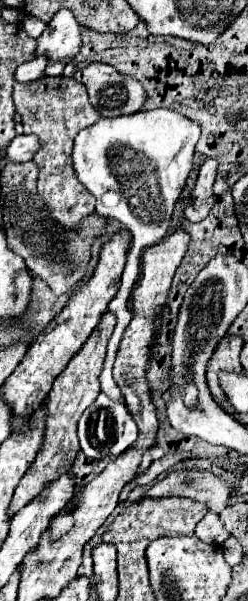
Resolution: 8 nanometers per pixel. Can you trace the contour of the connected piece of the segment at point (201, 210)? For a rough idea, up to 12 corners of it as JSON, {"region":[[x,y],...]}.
{"region":[[205,159],[185,205],[185,221],[203,221],[213,205],[217,159]]}

